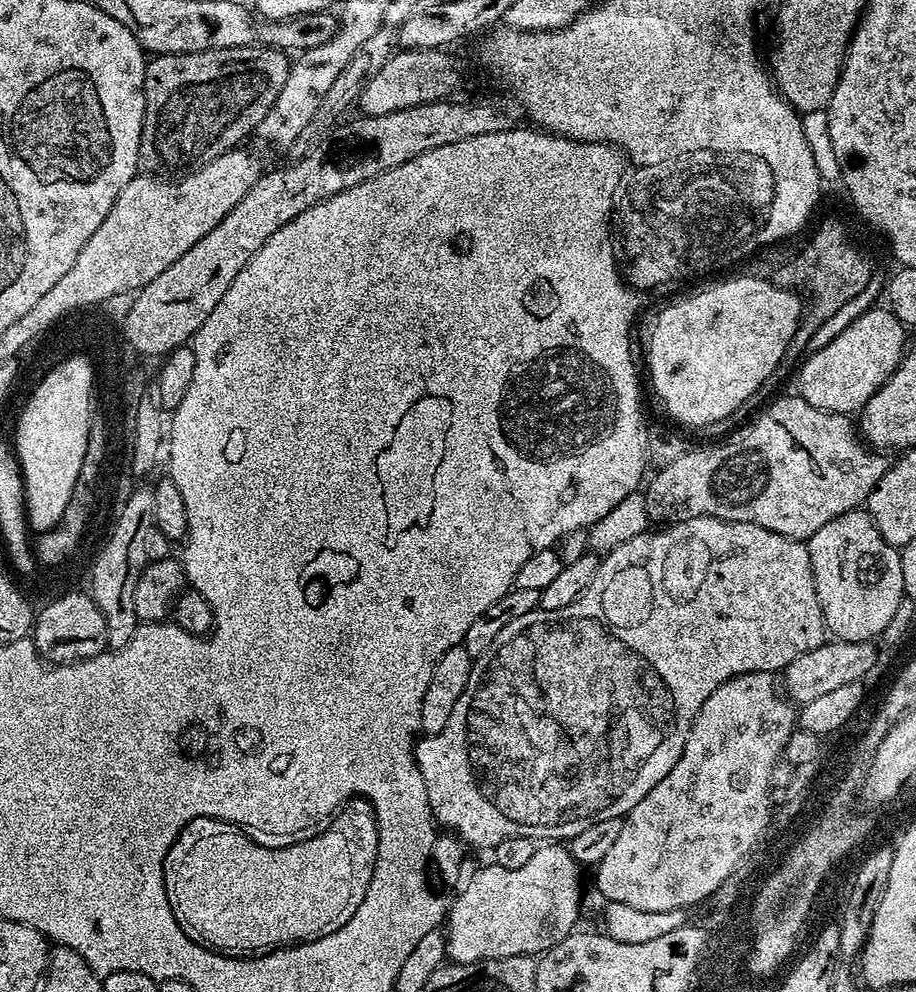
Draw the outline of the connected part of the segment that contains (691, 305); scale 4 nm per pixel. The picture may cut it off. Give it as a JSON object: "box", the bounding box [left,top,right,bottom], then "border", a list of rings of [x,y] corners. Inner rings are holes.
{"box":[648,276,802,430],"border":[[[732,276],[729,280],[720,280],[717,284],[712,284],[709,288],[704,288],[701,292],[696,292],[693,296],[688,296],[685,300],[676,300],[673,304],[668,304],[656,316],[656,321],[652,324],[652,333],[648,336],[648,376],[652,379],[652,388],[656,391],[658,399],[664,403],[664,408],[680,424],[689,424],[696,430],[703,430],[708,424],[718,422],[734,410],[745,407],[748,399],[763,386],[772,380],[774,370],[779,364],[784,362],[784,355],[793,347],[792,339],[797,339],[800,322],[802,319],[802,303],[795,291],[791,288],[780,288],[773,284],[771,279],[759,280],[756,276]]]}

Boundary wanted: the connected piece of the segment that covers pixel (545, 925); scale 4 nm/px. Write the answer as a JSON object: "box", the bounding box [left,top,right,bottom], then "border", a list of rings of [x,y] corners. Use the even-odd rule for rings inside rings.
{"box":[446,842,581,964],"border":[[[548,842],[537,847],[526,866],[518,870],[503,869],[495,862],[489,868],[480,868],[468,880],[468,885],[451,901],[446,917],[447,959],[454,964],[477,964],[479,960],[497,960],[511,956],[543,954],[576,927],[580,916],[580,871],[581,865],[569,849],[560,842]]]}

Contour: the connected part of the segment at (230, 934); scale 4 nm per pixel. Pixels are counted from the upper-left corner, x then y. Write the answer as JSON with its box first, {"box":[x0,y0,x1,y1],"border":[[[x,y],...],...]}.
{"box":[161,791,381,962],"border":[[[361,791],[348,793],[344,796],[344,801],[336,808],[332,808],[329,821],[312,831],[311,835],[299,836],[294,840],[287,840],[285,843],[267,843],[259,840],[241,821],[228,821],[227,818],[212,815],[199,815],[190,818],[177,836],[169,843],[169,848],[165,849],[165,861],[161,871],[162,894],[165,903],[169,906],[169,915],[172,916],[173,924],[185,935],[188,943],[197,946],[201,952],[219,952],[222,958],[238,959],[242,962],[257,961],[266,955],[277,956],[289,950],[294,950],[296,946],[318,942],[322,939],[322,934],[328,930],[340,930],[342,926],[348,928],[348,920],[354,916],[356,908],[360,908],[362,894],[370,891],[372,881],[375,880],[376,870],[379,867],[381,827],[378,813],[373,809],[370,798]]]}

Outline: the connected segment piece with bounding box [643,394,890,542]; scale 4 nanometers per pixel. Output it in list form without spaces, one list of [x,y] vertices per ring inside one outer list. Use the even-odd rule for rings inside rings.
[[[799,394],[792,396],[784,396],[781,400],[776,400],[769,406],[765,412],[760,412],[751,417],[743,426],[736,429],[727,438],[721,439],[713,448],[696,448],[693,447],[688,452],[682,454],[679,459],[675,459],[670,466],[659,469],[655,473],[657,475],[652,481],[647,481],[648,490],[643,493],[646,510],[648,511],[649,521],[658,523],[660,526],[669,524],[677,524],[683,520],[690,518],[702,518],[703,516],[713,516],[719,520],[729,520],[730,522],[750,522],[754,526],[762,526],[766,530],[774,530],[774,534],[782,534],[791,540],[808,541],[814,533],[822,530],[822,526],[826,526],[826,522],[830,522],[834,518],[838,518],[847,512],[855,512],[861,506],[867,505],[868,495],[874,490],[874,486],[878,486],[878,482],[888,473],[890,460],[887,460],[885,453],[880,450],[873,450],[862,439],[857,425],[854,423],[851,415],[843,412],[827,412],[826,410],[818,410],[814,406],[810,406]]]

